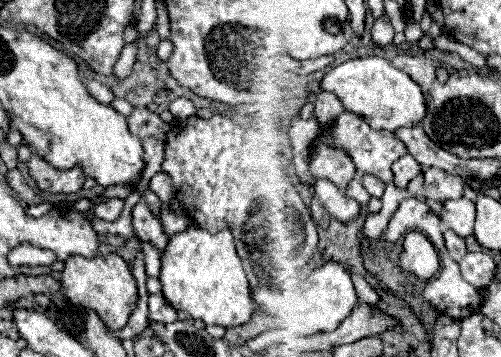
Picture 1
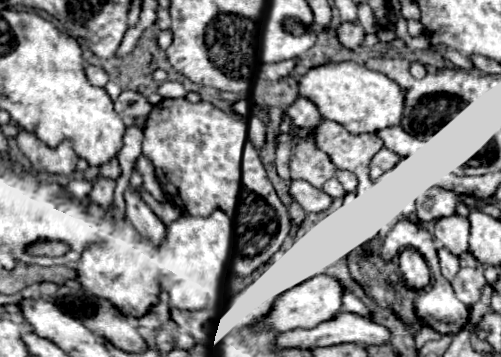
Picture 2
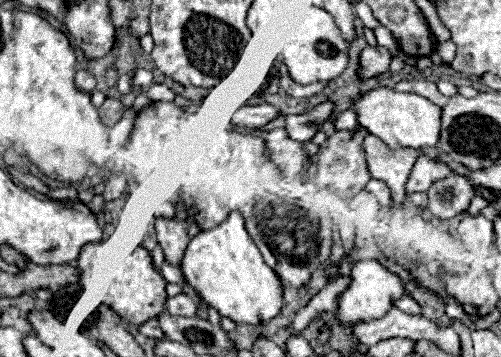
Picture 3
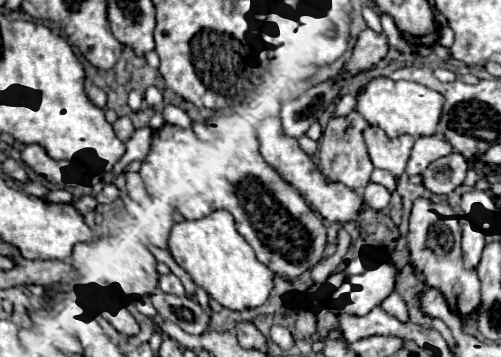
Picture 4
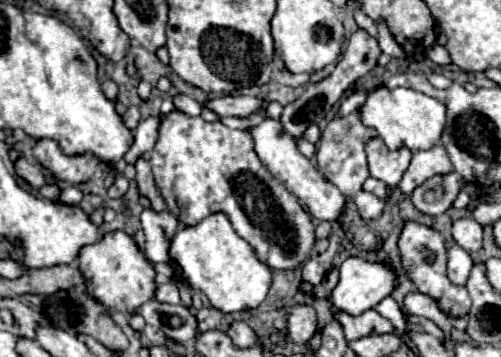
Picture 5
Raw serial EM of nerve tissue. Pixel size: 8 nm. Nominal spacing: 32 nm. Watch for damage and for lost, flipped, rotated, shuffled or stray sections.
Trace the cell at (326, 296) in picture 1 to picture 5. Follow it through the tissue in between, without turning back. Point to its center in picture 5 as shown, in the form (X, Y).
(363, 284)

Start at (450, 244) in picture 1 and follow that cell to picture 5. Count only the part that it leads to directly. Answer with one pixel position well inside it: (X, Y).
(461, 264)

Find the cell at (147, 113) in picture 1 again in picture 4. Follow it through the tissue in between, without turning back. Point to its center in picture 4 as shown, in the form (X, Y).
(123, 129)

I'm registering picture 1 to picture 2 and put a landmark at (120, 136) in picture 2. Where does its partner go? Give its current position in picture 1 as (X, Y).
(139, 157)

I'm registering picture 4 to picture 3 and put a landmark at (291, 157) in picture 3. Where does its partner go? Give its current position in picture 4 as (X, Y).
(290, 158)

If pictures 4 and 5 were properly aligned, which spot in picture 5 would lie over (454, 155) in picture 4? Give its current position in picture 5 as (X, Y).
(450, 175)

